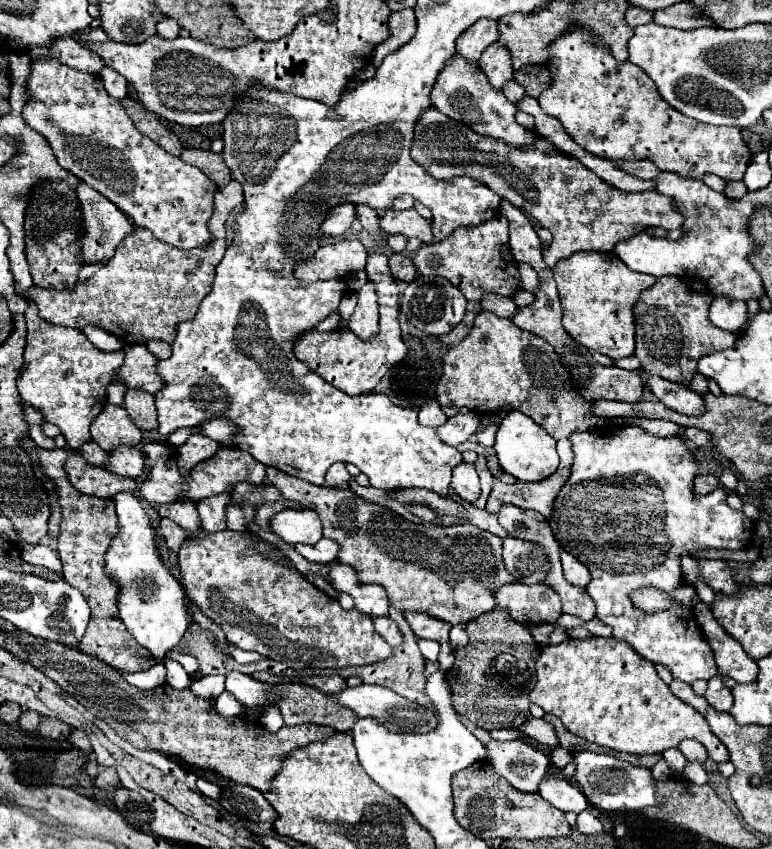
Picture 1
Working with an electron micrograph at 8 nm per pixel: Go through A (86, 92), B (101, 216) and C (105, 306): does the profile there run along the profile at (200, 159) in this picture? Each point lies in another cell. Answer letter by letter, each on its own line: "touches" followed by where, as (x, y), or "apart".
A: touches (200, 170)
B: apart
C: touches (224, 185)

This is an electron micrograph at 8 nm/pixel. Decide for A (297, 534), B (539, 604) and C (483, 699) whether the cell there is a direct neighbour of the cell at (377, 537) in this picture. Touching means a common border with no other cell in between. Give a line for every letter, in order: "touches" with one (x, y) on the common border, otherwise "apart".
A: touches (318, 518)
B: touches (498, 589)
C: touches (478, 616)

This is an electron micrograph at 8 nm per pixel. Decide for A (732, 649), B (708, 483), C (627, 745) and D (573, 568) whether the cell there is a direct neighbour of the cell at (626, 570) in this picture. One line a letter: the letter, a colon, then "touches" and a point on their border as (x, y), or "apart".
A: touches (706, 640)
B: touches (702, 495)
C: touches (633, 650)
D: touches (580, 562)

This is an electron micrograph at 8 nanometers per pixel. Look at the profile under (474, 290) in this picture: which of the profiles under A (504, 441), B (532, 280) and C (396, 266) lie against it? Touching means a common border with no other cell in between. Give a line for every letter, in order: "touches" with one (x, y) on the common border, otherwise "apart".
A: apart
B: touches (520, 277)
C: touches (414, 264)

